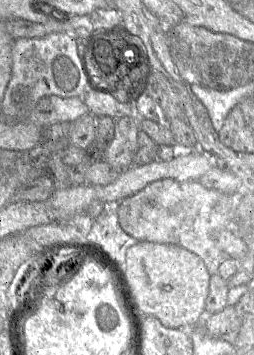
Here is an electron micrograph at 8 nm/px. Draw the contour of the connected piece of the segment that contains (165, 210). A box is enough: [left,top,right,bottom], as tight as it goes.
[116,179,236,275]

